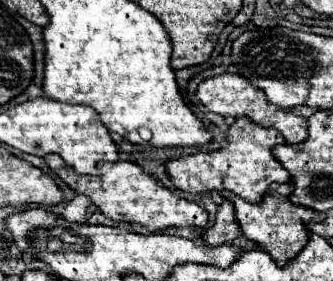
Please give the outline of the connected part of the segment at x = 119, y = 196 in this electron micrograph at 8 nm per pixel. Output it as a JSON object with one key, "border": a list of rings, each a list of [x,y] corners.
{"border":[[[47,155],[45,161],[51,167],[51,171],[55,171],[73,191],[87,195],[103,211],[103,215],[113,221],[139,223],[147,227],[151,233],[159,233],[169,227],[205,227],[209,221],[209,215],[201,205],[195,205],[193,201],[187,201],[177,193],[169,191],[167,187],[159,185],[155,177],[151,177],[131,161],[99,163],[99,177],[75,173],[65,165],[65,161],[59,155]]]}

